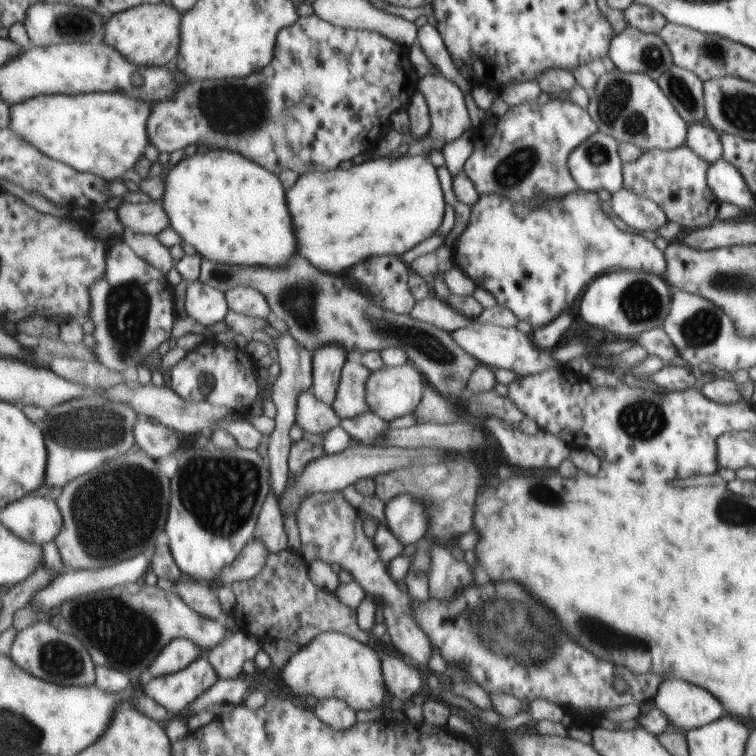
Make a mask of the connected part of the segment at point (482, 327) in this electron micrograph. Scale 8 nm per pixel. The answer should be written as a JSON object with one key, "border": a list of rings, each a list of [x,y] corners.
{"border":[[[469,319],[469,324],[463,328],[455,328],[451,333],[451,340],[467,354],[475,358],[477,363],[483,363],[492,368],[505,368],[520,377],[539,374],[549,368],[559,366],[553,360],[552,352],[548,349],[535,348],[531,343],[531,336],[513,328],[501,328],[490,324],[479,324],[475,319]]]}

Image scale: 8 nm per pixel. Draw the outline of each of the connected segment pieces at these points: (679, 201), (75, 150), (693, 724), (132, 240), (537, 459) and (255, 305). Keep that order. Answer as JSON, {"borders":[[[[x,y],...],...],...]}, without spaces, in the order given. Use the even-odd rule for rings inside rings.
{"borders":[[[[688,145],[673,150],[651,149],[639,154],[633,162],[625,162],[621,166],[623,190],[629,190],[637,196],[648,198],[659,205],[666,221],[677,222],[683,228],[708,227],[717,212],[717,199],[713,196],[707,181],[707,172],[711,163],[701,160]]],[[[97,92],[97,94],[79,94],[79,96],[41,95],[10,107],[10,127],[13,128],[13,132],[17,132],[17,136],[25,138],[53,160],[64,162],[81,172],[93,172],[109,182],[123,178],[129,170],[135,169],[136,164],[145,156],[149,144],[152,144],[148,122],[152,118],[153,104],[125,92]]],[[[665,680],[651,704],[668,717],[670,728],[686,733],[719,719],[723,706],[707,692],[681,680]]],[[[123,232],[123,241],[125,244],[129,245],[129,248],[133,249],[143,258],[143,260],[148,260],[149,264],[156,266],[161,269],[161,272],[167,274],[173,266],[176,266],[171,252],[169,252],[166,246],[161,244],[161,241],[152,234],[133,234],[131,232]]],[[[489,420],[487,430],[497,440],[505,462],[521,470],[555,470],[561,458],[569,456],[571,445],[548,431],[538,429],[535,436],[517,432],[510,424]]],[[[235,286],[225,291],[224,297],[229,310],[235,313],[261,320],[270,314],[267,300],[253,288]]]]}

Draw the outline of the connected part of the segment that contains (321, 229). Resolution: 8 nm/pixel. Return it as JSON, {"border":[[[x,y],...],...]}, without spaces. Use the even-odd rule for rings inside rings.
{"border":[[[401,155],[397,158],[369,158],[363,164],[349,170],[335,168],[327,174],[303,174],[289,188],[289,208],[293,208],[293,226],[297,228],[297,240],[301,240],[299,256],[309,260],[321,272],[339,274],[351,268],[357,260],[376,259],[377,256],[401,257],[415,244],[433,236],[443,220],[445,200],[437,180],[437,172],[428,158]]]}

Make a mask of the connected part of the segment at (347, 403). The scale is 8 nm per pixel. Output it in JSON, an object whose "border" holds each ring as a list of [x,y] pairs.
{"border":[[[348,352],[341,366],[332,409],[341,418],[353,418],[369,411],[365,404],[365,380],[369,369],[360,361],[360,353]]]}

